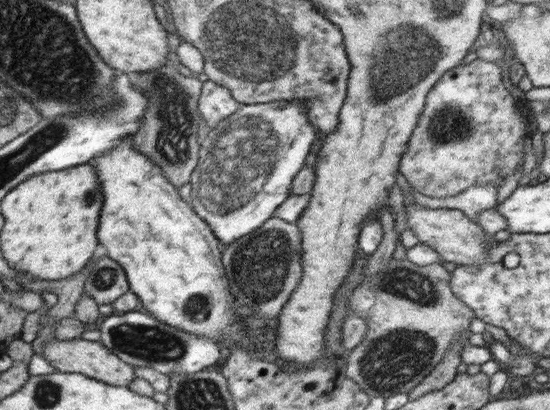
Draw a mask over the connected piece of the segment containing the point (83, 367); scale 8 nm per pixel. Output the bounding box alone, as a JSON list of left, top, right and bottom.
[46,338,138,387]

